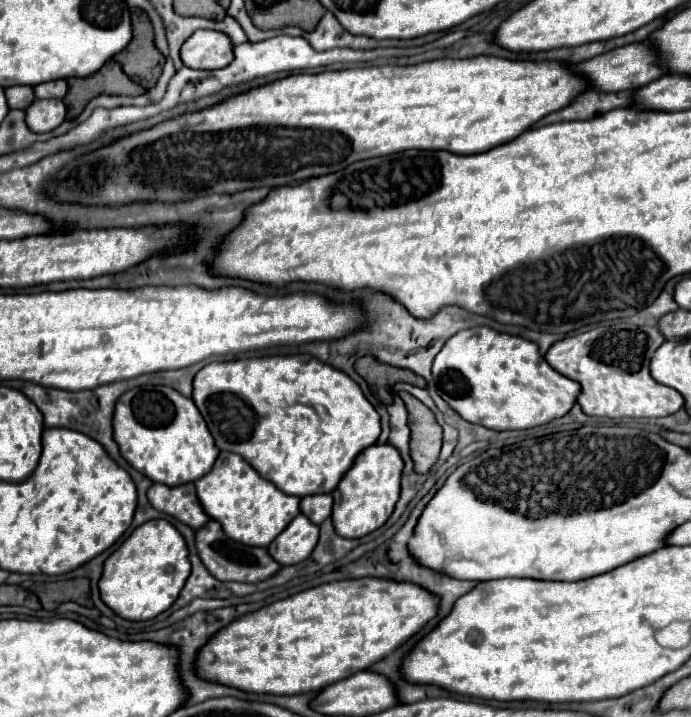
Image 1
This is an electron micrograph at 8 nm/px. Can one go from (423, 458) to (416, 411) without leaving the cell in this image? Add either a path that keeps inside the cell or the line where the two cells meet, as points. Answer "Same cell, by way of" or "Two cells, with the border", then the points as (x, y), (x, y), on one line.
Same cell, by way of (419, 459)

